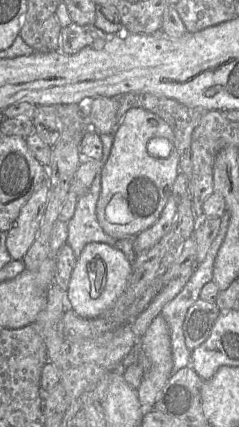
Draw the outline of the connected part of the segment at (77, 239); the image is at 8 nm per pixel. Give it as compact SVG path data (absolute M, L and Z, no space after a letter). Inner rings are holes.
M98 172L89 190L78 199L75 213L68 222L67 244L78 258L86 244L90 242L106 243L121 250L133 263L137 257L133 249L133 238L116 240L106 234L97 219L97 202L101 192L101 172Z

